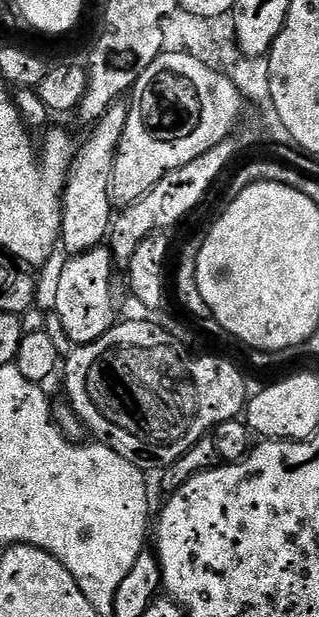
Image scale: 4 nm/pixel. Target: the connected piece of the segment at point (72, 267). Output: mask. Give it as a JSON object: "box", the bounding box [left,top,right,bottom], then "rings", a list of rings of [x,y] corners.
{"box":[53,247,118,346],"rings":[[[108,247],[92,248],[90,252],[84,252],[78,256],[69,256],[66,264],[62,266],[61,273],[57,276],[57,293],[53,296],[53,304],[57,307],[55,319],[63,322],[65,340],[73,346],[90,344],[98,340],[103,334],[112,330],[118,323],[117,304],[113,301],[113,267],[115,261]]]}

